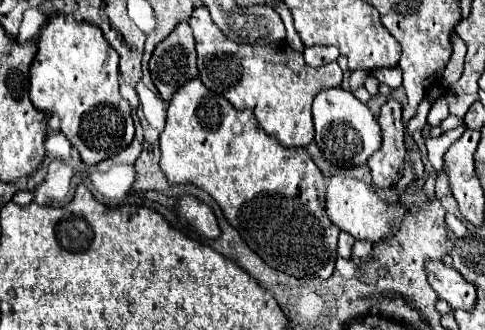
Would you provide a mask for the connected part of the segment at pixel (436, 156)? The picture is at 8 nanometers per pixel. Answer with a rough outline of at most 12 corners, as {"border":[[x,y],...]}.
{"border":[[427,123],[421,130],[428,161],[442,173],[442,157],[448,147],[464,133],[458,127],[434,139]]}

